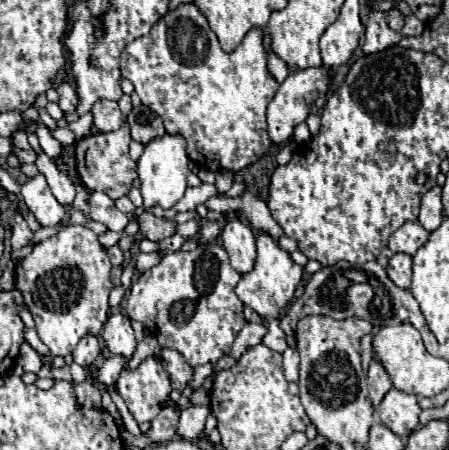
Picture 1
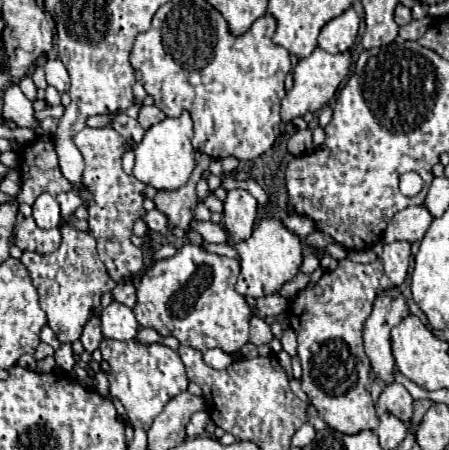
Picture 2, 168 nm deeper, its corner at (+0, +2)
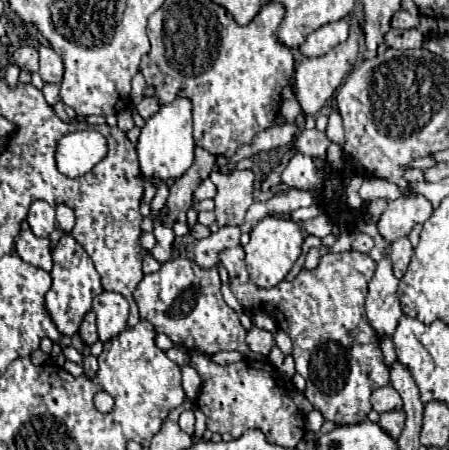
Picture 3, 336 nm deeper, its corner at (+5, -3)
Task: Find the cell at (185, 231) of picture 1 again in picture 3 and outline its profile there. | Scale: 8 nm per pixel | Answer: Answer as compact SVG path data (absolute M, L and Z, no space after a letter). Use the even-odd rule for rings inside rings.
M241 246L229 248L221 252L221 264L229 272L231 280L231 292L239 300L239 304L247 312L257 312L263 310L273 320L277 326L293 340L293 358L297 364L297 372L307 380L305 396L307 400L321 410L325 420L337 422L337 424L357 424L367 418L369 412L369 398L371 392L383 384L389 384L389 366L383 362L383 352L379 348L379 338L375 336L375 330L371 324L367 324L365 312L365 296L367 296L367 284L375 272L377 262L369 254L361 252L329 252L321 256L319 264L313 270L303 268L295 280L279 282L273 288L257 288L251 284L249 272L245 268L245 252Z

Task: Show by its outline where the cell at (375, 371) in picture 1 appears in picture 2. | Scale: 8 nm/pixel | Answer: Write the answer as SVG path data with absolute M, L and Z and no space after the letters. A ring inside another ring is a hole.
M392 287L378 295L372 315L364 323L364 351L370 359L374 375L386 385L394 381L394 357L390 349L390 329L408 313L402 293Z

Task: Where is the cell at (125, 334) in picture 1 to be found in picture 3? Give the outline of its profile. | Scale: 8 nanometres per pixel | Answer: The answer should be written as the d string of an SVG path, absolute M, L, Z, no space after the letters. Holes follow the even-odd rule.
M101 292L93 300L93 312L97 314L99 340L107 342L125 330L127 316L129 316L129 304L125 296L117 292Z

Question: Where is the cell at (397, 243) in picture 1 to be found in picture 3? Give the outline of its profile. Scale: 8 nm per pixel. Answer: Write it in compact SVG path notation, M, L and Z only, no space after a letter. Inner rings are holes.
M407 194L387 204L377 226L385 240L395 242L407 236L415 224L423 224L431 212L433 206L423 194Z

